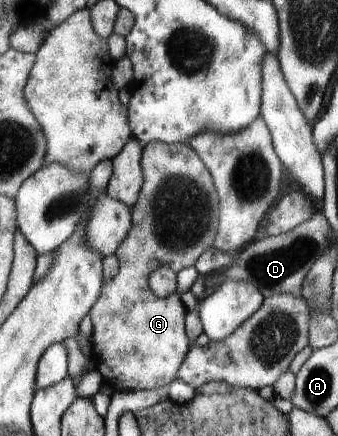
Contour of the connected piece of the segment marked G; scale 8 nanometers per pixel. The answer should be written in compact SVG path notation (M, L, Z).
M152 141L143 145L141 165L143 187L135 207L131 209L132 220L127 237L115 253L119 260L119 269L115 275L106 276L107 281L104 281L100 297L88 313L93 324L90 337L92 364L95 371L101 373L103 383L115 392L152 389L162 391L176 378L180 365L191 351L189 335L185 335L185 307L177 292L164 298L155 296L148 286L148 278L157 266L167 265L175 273L185 267L193 267L203 253L212 247L218 235L220 199L211 171L192 146Z

